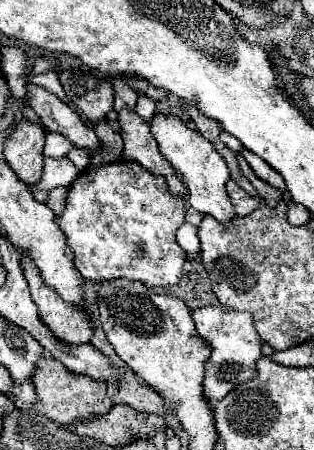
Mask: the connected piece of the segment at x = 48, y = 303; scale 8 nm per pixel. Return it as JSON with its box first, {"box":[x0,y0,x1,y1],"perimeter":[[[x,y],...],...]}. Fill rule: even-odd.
{"box":[21,262,93,346],"perimeter":[[[21,262],[21,266],[29,284],[31,298],[37,304],[41,322],[53,332],[53,336],[59,342],[67,346],[87,344],[89,338],[93,336],[89,318],[85,318],[81,310],[73,310],[73,306],[65,306],[59,294],[55,290],[49,290],[49,286],[45,286],[41,278],[37,278],[37,270],[33,270],[29,262]]]}

